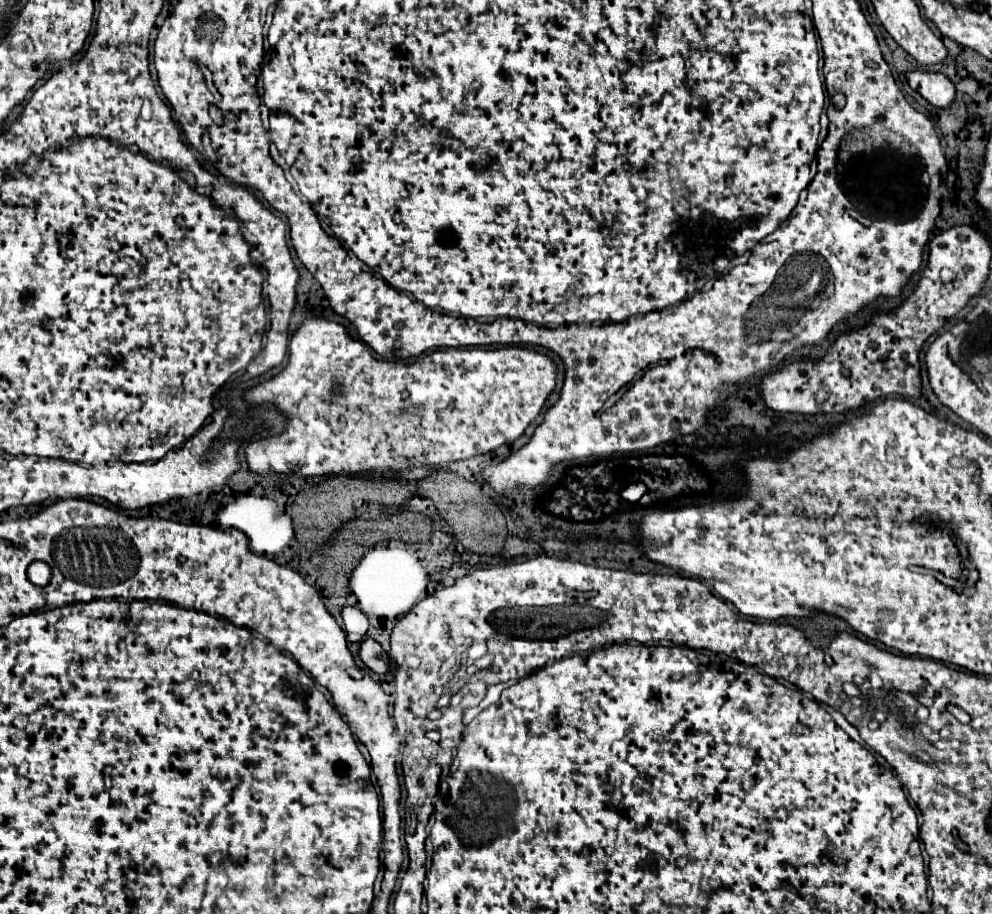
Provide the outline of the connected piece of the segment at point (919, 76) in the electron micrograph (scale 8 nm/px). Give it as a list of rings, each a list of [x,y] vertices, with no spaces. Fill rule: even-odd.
[[[909,72],[909,86],[917,90],[935,108],[949,108],[955,100],[953,82],[937,72]]]

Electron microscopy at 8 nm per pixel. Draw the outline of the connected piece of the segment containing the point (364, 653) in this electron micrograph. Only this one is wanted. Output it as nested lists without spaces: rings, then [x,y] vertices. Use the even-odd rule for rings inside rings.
[[[367,638],[361,642],[361,648],[359,648],[359,658],[363,660],[363,664],[377,672],[377,674],[387,674],[391,670],[391,660],[389,656],[385,654],[385,650],[381,648],[379,642]]]

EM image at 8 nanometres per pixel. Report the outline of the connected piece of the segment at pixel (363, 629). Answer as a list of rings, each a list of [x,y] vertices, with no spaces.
[[[345,606],[341,610],[341,618],[343,618],[343,624],[345,624],[347,640],[349,642],[361,642],[365,638],[365,634],[367,634],[367,628],[369,628],[367,616],[359,608]]]

